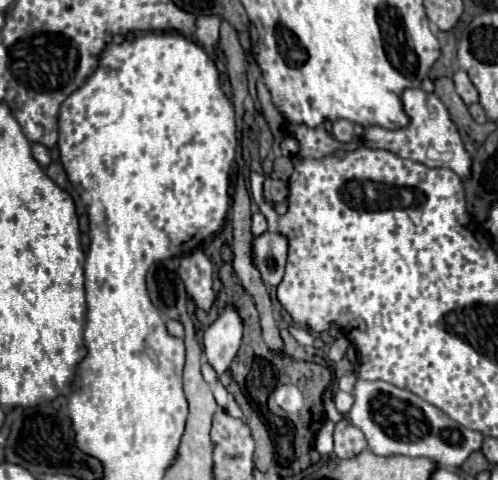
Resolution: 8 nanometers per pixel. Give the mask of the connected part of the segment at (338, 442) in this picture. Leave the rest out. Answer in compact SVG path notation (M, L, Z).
M343 419L335 427L333 437L335 437L335 453L339 459L355 457L363 449L367 449L367 441L365 441L363 433L355 425L351 425L347 419Z

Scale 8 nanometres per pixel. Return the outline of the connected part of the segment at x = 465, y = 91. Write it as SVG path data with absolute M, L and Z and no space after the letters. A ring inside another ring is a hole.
M457 71L453 75L453 81L455 81L455 89L461 95L461 99L465 101L465 105L473 105L479 101L479 93L475 91L475 85L471 83L471 79L467 77L465 71Z

